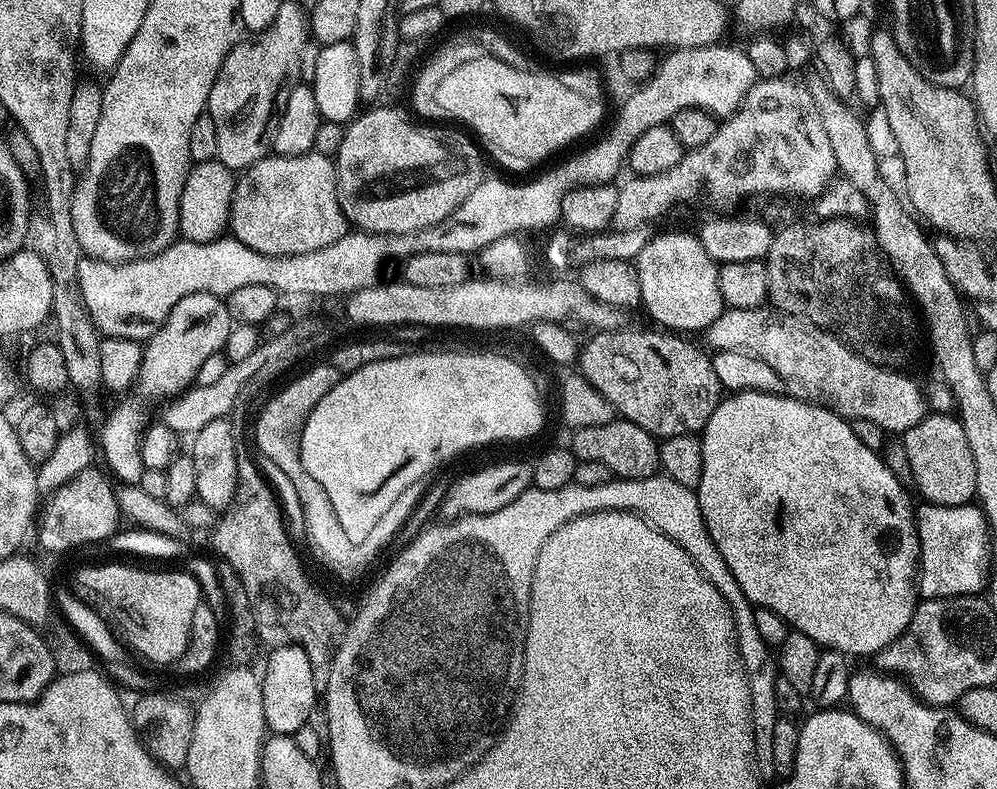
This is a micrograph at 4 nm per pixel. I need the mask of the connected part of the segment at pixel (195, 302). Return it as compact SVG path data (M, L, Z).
M190 294L170 310L164 325L143 345L140 358L140 369L136 374L134 388L148 400L160 400L163 396L175 398L187 391L194 384L196 375L202 367L202 362L215 352L221 351L230 334L234 321L228 313L228 305L223 299L214 294Z

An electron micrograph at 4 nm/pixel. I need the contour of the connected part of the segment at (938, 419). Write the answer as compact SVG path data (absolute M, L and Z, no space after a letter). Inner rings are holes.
M926 414L909 432L903 433L906 458L910 458L912 484L930 504L958 506L973 503L976 494L974 482L974 454L970 454L970 442L966 442L966 430L962 430L955 415L932 416Z

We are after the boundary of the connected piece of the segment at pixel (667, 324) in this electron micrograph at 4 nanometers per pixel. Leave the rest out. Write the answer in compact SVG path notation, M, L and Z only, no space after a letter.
M664 232L661 236L653 235L642 246L642 250L635 258L638 270L638 282L642 286L640 303L643 311L648 311L657 320L659 327L671 330L677 334L692 334L688 332L703 331L708 328L714 318L718 318L726 305L722 294L718 290L718 274L720 269L716 261L706 254L706 246L702 246L699 235L688 232Z

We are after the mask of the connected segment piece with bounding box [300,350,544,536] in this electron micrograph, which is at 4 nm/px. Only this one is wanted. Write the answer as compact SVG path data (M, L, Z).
M419 350L409 351L406 356L390 358L382 362L374 362L370 366L362 366L358 370L341 375L338 386L314 406L306 426L302 430L302 442L300 443L300 457L302 464L308 464L308 472L316 476L316 482L322 484L322 489L328 488L332 492L332 502L336 503L336 508L340 508L340 521L344 528L352 528L352 536L364 536L372 524L376 524L376 516L392 504L392 496L408 484L408 480L416 480L420 472L428 472L440 456L448 458L448 452L452 452L455 457L460 454L456 448L467 453L479 444L492 444L495 440L528 440L531 436L536 436L540 432L540 427L544 424L544 408L540 405L540 392L536 389L536 384L532 381L532 376L516 360L511 360L508 356L499 356L496 352L437 352L431 350L422 352Z

